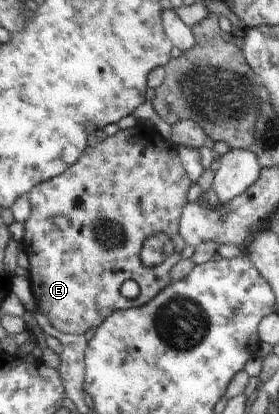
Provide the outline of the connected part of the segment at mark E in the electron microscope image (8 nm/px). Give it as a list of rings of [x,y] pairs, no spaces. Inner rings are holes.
[[[140,122],[129,129],[120,129],[116,134],[111,136],[108,135],[105,140],[102,140],[102,142],[96,144],[94,147],[87,146],[82,156],[74,164],[66,168],[64,172],[61,172],[58,176],[52,177],[50,180],[38,183],[28,193],[31,213],[28,220],[23,224],[25,229],[21,242],[23,252],[26,254],[30,264],[29,279],[32,294],[35,298],[37,308],[40,308],[40,310],[44,312],[41,321],[45,319],[56,330],[68,334],[84,335],[86,330],[96,330],[98,326],[106,320],[106,317],[110,316],[114,311],[144,306],[144,304],[150,302],[150,300],[172,282],[171,276],[169,275],[170,269],[182,259],[182,250],[187,246],[186,242],[183,240],[183,236],[179,233],[179,220],[181,219],[181,212],[187,203],[186,194],[193,185],[190,177],[186,174],[182,166],[176,149],[174,144],[168,142],[160,135],[155,126],[146,126]],[[157,232],[168,234],[171,241],[174,243],[175,251],[161,265],[155,266],[154,268],[148,268],[142,264],[140,249],[142,248],[144,240]],[[130,279],[137,282],[140,287],[140,294],[135,299],[128,299],[120,293],[120,286],[122,286],[122,283]]]

